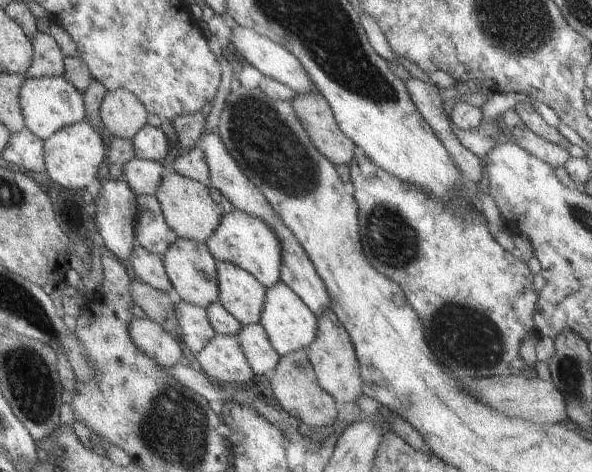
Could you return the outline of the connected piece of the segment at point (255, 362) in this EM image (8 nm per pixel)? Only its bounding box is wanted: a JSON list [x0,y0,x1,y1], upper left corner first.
[237,323,281,376]

